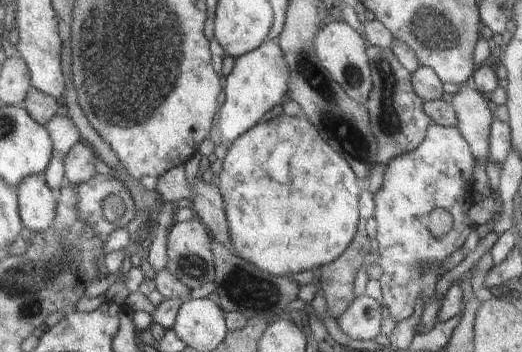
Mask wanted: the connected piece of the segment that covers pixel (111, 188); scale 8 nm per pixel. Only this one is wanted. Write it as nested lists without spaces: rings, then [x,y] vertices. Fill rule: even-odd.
[[[96,175],[86,183],[71,183],[70,187],[76,191],[78,197],[78,217],[88,227],[92,227],[96,235],[108,237],[114,229],[127,227],[136,216],[137,209],[129,189],[112,176]],[[110,195],[116,195],[124,203],[124,213],[116,221],[108,221],[102,215],[102,205]]]

